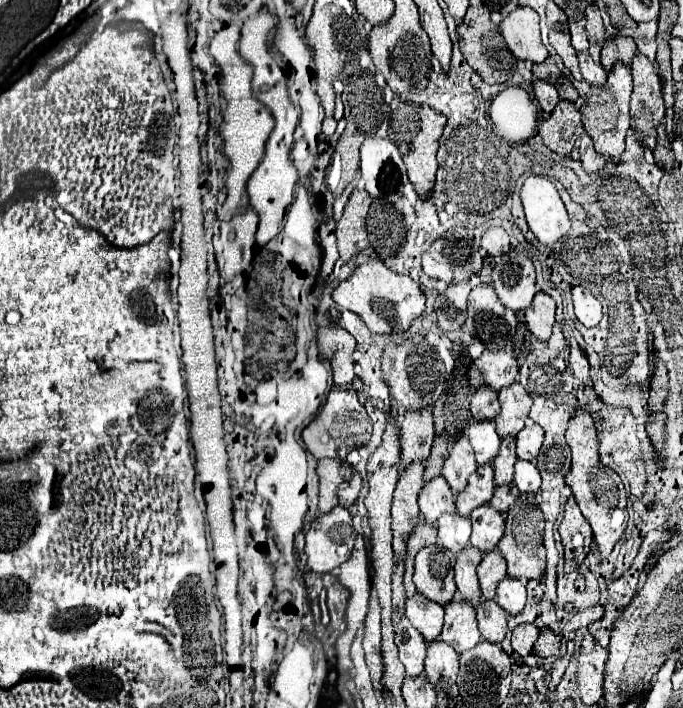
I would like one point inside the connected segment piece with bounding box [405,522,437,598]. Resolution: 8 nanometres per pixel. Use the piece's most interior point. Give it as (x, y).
(424, 534)

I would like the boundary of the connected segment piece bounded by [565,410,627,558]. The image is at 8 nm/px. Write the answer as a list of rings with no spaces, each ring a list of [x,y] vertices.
[[[585,410],[571,418],[569,428],[565,432],[565,440],[571,446],[571,472],[565,476],[565,482],[573,490],[573,496],[579,504],[585,520],[593,528],[593,538],[597,542],[599,554],[603,558],[607,558],[613,552],[613,546],[621,540],[621,536],[627,528],[627,510],[625,510],[627,494],[625,494],[623,482],[613,470],[605,468],[599,462],[595,422]]]

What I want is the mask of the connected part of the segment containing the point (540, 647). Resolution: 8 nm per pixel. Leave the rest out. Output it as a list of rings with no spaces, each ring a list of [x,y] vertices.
[[[541,628],[541,634],[535,642],[535,654],[539,656],[557,656],[561,646],[561,638],[551,628]]]

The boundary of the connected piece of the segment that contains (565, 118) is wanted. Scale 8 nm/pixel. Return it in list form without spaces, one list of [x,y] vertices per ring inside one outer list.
[[[561,100],[551,116],[539,124],[539,136],[543,144],[559,156],[567,156],[575,148],[575,140],[581,136],[581,132],[581,114],[575,104],[567,100]]]

